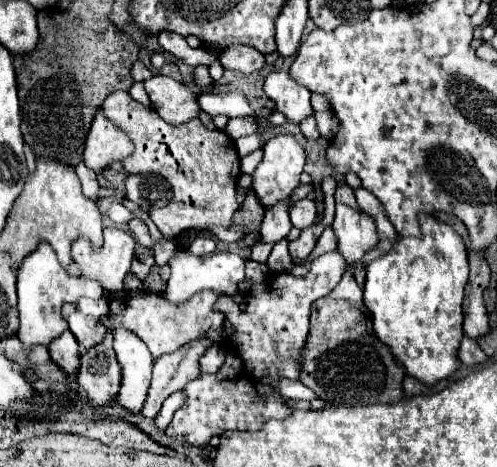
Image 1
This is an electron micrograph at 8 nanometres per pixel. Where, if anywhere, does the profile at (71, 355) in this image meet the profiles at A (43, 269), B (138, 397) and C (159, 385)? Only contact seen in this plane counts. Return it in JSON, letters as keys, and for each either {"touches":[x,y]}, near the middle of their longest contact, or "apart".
{"A":{"touches":[57,337]},"B":"apart","C":"apart"}

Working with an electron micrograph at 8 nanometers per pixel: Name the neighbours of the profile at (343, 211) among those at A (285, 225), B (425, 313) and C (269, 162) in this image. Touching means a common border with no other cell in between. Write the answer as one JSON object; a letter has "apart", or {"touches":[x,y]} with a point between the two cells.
{"A":"apart","B":{"touches":[365,275]},"C":"apart"}

